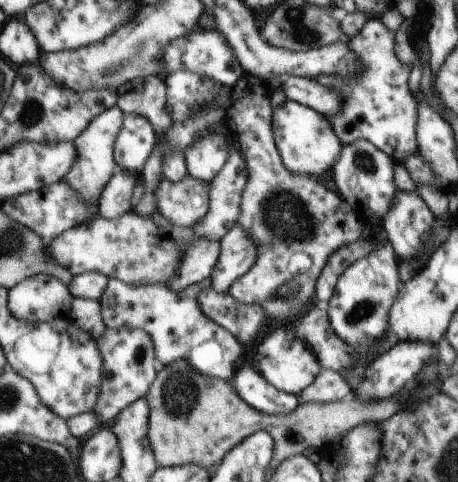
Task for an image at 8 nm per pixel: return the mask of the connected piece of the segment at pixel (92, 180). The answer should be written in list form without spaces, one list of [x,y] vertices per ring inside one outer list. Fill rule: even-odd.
[[[117,105],[108,108],[100,115],[92,118],[88,127],[73,141],[77,151],[77,159],[72,169],[65,175],[64,180],[87,205],[90,214],[87,215],[86,221],[100,216],[98,215],[100,196],[118,167],[114,159],[114,146],[118,132],[121,130],[124,116],[125,114]]]

